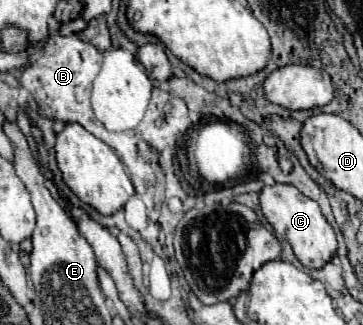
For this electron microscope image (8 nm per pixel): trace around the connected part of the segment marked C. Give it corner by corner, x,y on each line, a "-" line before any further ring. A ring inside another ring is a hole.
291,184
265,186
261,192
261,210
267,222
273,226
275,234
285,236
285,240
291,244
295,256
305,268
323,268
337,254
335,230
329,226
329,222
321,214
319,204
303,196
295,186

